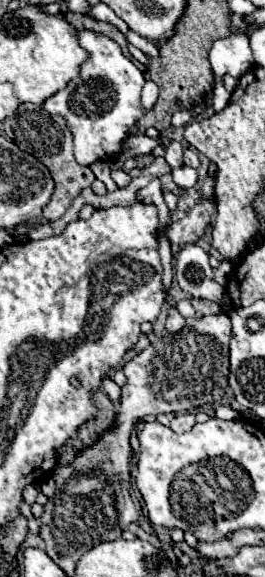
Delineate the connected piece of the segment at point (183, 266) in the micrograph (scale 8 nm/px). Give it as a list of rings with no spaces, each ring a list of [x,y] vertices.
[[[188,243],[186,247],[182,247],[174,267],[176,279],[180,287],[192,297],[210,299],[214,303],[226,303],[226,289],[214,281],[208,257],[208,251],[202,249],[198,243]]]

